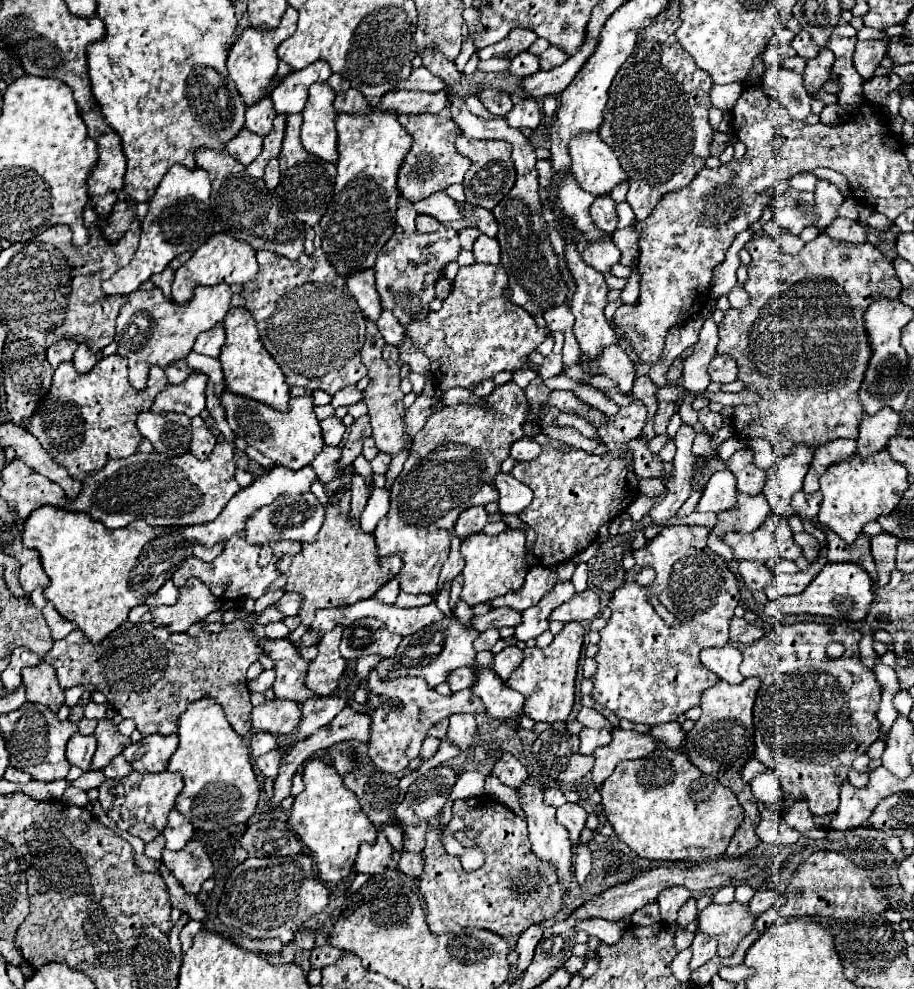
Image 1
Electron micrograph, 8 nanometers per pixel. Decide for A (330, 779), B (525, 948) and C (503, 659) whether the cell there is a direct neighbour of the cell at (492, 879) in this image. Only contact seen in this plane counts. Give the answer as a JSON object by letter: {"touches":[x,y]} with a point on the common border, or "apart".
{"A":"apart","B":{"touches":[529,925]},"C":"apart"}

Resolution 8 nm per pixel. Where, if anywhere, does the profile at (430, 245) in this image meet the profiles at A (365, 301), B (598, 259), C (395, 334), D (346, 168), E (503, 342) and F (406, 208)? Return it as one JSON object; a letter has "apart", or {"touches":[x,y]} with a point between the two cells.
{"A":{"touches":[376,289]},"B":"apart","C":{"touches":[394,316]},"D":{"touches":[380,249]},"E":{"touches":[417,316]},"F":{"touches":[409,234]}}

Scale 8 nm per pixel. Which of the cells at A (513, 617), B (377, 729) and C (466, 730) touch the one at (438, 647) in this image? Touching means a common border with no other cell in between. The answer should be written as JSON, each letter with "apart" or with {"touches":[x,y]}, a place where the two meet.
{"A":{"touches":[474,628]},"B":{"touches":[405,675]},"C":"apart"}

